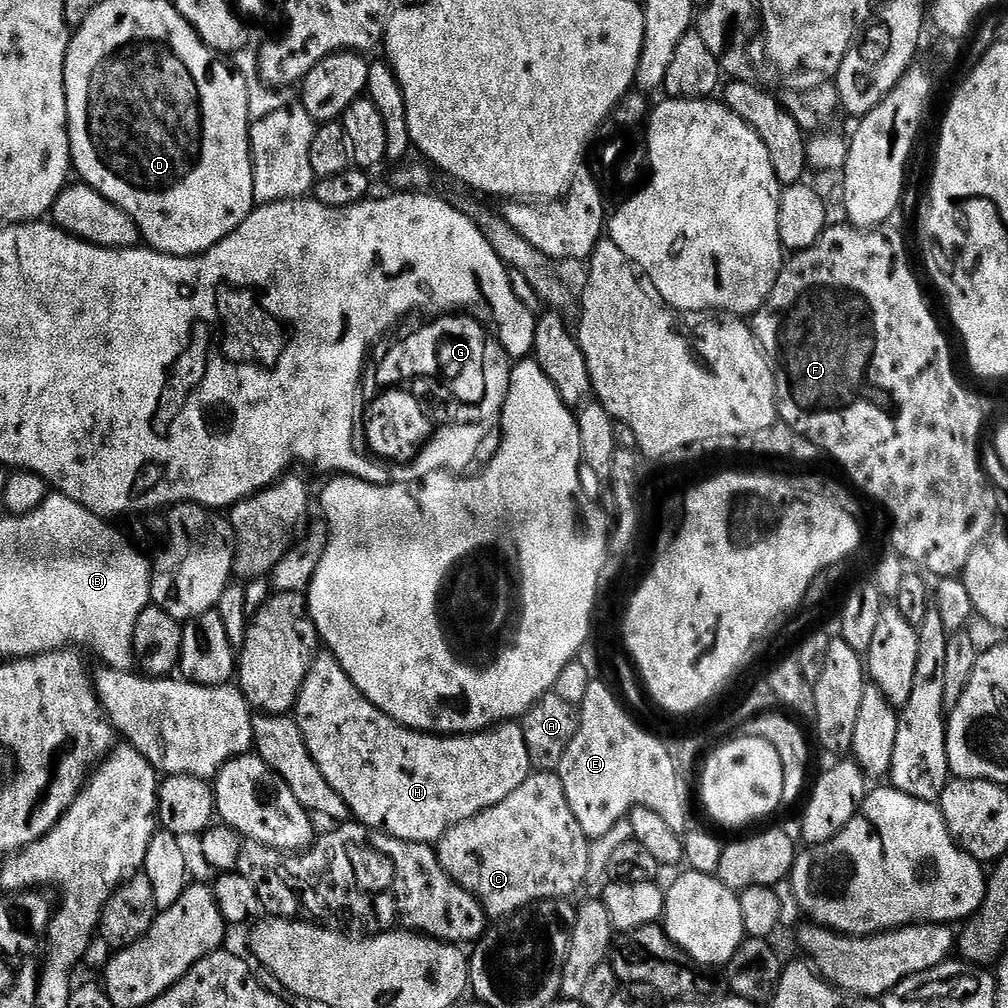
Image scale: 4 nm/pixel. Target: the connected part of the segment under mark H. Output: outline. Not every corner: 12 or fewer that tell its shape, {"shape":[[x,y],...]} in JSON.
{"shape":[[327,650],[294,715],[353,817],[411,844],[510,798],[519,723],[417,732]]}

